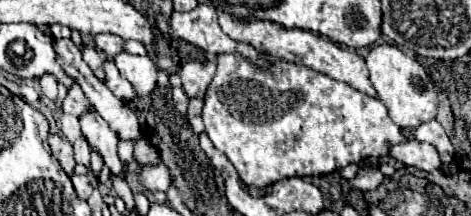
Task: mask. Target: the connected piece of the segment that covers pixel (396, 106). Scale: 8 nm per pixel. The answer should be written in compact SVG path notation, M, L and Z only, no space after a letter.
M384 43L370 49L366 57L366 65L370 69L370 81L376 87L380 101L386 105L388 115L396 125L400 125L402 129L418 127L420 123L436 117L438 95L436 95L434 83L416 59L404 55L398 47Z

